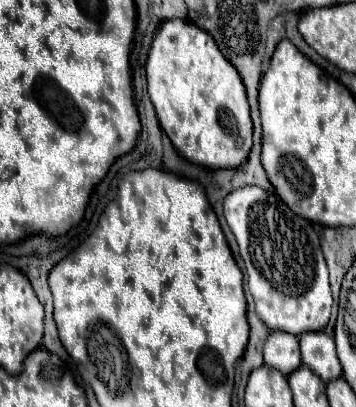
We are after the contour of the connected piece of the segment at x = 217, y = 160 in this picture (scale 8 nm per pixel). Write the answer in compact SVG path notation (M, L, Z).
M189 20L163 22L145 70L159 124L183 158L211 170L239 168L247 160L253 146L253 124L243 80L207 32Z

